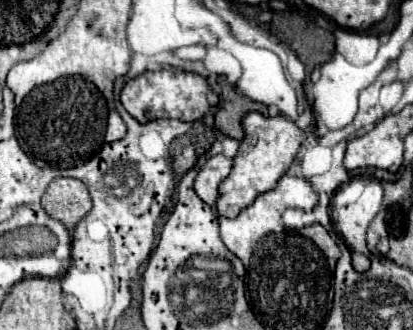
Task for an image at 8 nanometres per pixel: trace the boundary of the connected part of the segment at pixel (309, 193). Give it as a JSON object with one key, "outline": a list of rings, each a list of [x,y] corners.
{"outline":[[[283,176],[277,186],[265,194],[261,194],[253,206],[245,208],[239,212],[239,216],[235,220],[231,218],[219,218],[221,222],[221,238],[225,242],[225,246],[239,256],[241,262],[249,262],[251,264],[251,256],[255,256],[255,244],[259,244],[259,240],[263,240],[263,236],[283,236],[285,228],[281,224],[281,214],[287,208],[301,208],[301,210],[313,210],[317,206],[318,196],[311,190],[309,182],[305,178],[297,178],[297,176]]]}

